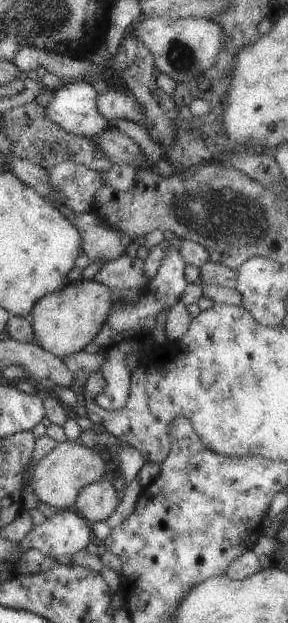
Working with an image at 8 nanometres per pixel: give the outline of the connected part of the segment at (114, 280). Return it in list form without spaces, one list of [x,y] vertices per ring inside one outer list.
[[[129,255],[120,256],[116,260],[104,261],[100,272],[92,278],[110,287],[112,290],[141,290],[146,285],[144,278],[144,262]]]

